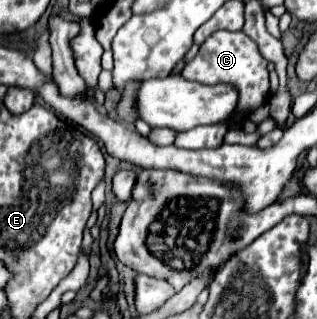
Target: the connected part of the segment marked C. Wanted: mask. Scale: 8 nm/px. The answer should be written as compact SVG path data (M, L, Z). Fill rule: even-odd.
M216 31L212 33L200 47L198 55L182 69L182 75L192 81L200 81L204 85L218 85L228 83L234 85L240 93L238 107L232 115L240 111L254 111L262 107L270 97L270 81L268 81L268 61L258 53L256 43L246 37L242 31Z

